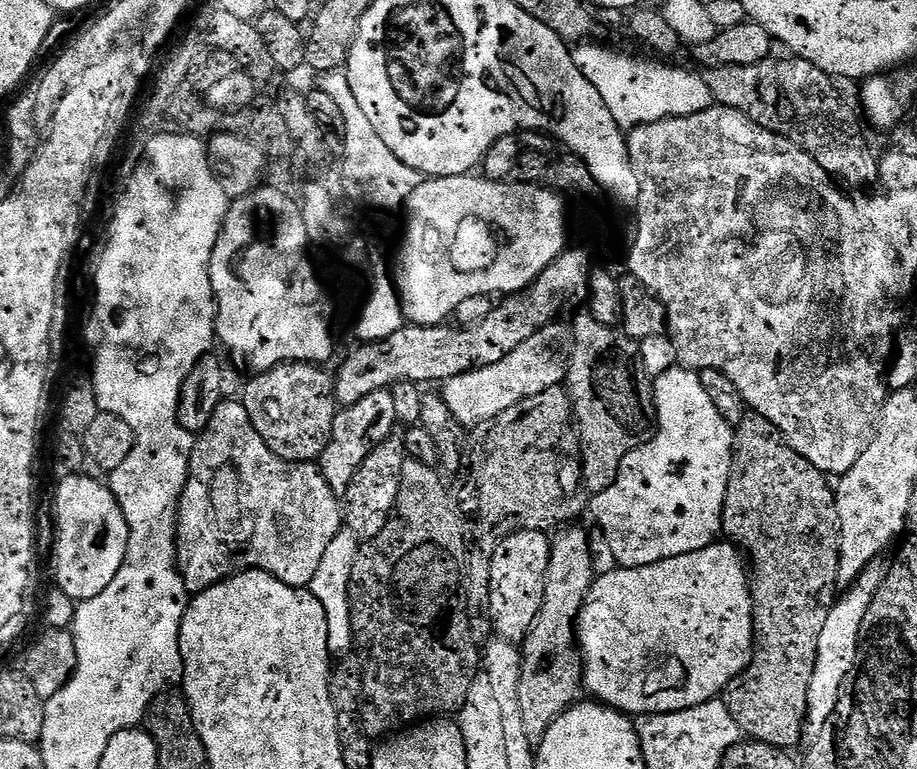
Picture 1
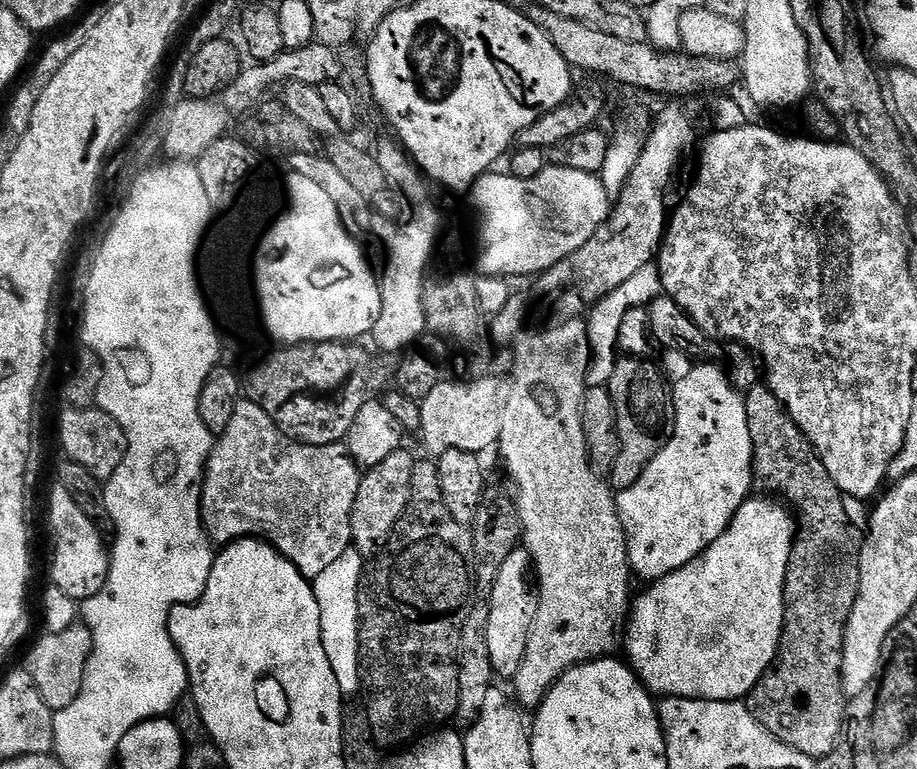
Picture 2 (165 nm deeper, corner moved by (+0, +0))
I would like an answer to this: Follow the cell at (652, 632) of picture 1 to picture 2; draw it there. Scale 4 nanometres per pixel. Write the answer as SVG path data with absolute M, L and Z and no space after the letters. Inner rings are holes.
M753 495L734 514L730 526L716 541L711 544L701 556L696 556L686 566L666 574L661 580L653 580L640 597L633 599L630 604L630 619L623 633L624 652L627 663L636 677L644 683L645 688L653 697L677 696L678 698L694 698L695 700L734 700L743 701L754 690L754 686L766 675L772 663L776 660L776 652L780 648L780 634L784 629L784 578L789 562L789 554L794 539L794 516L779 499L763 500Z

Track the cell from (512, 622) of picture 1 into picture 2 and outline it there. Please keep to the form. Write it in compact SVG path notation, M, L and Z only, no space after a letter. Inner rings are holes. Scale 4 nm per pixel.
M524 550L512 551L497 571L485 632L486 649L497 677L513 679L520 669L529 630L537 614L538 598L534 595L533 572L532 557Z

